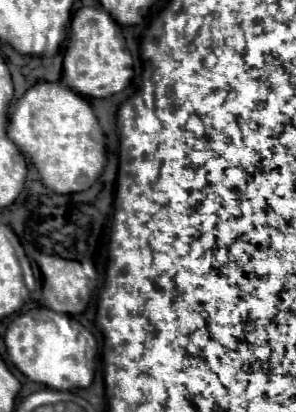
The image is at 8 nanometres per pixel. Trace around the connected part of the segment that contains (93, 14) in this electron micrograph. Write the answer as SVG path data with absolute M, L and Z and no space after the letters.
M100 8L76 10L70 24L70 42L64 56L64 84L88 98L108 98L122 92L134 76L132 56L120 26Z

